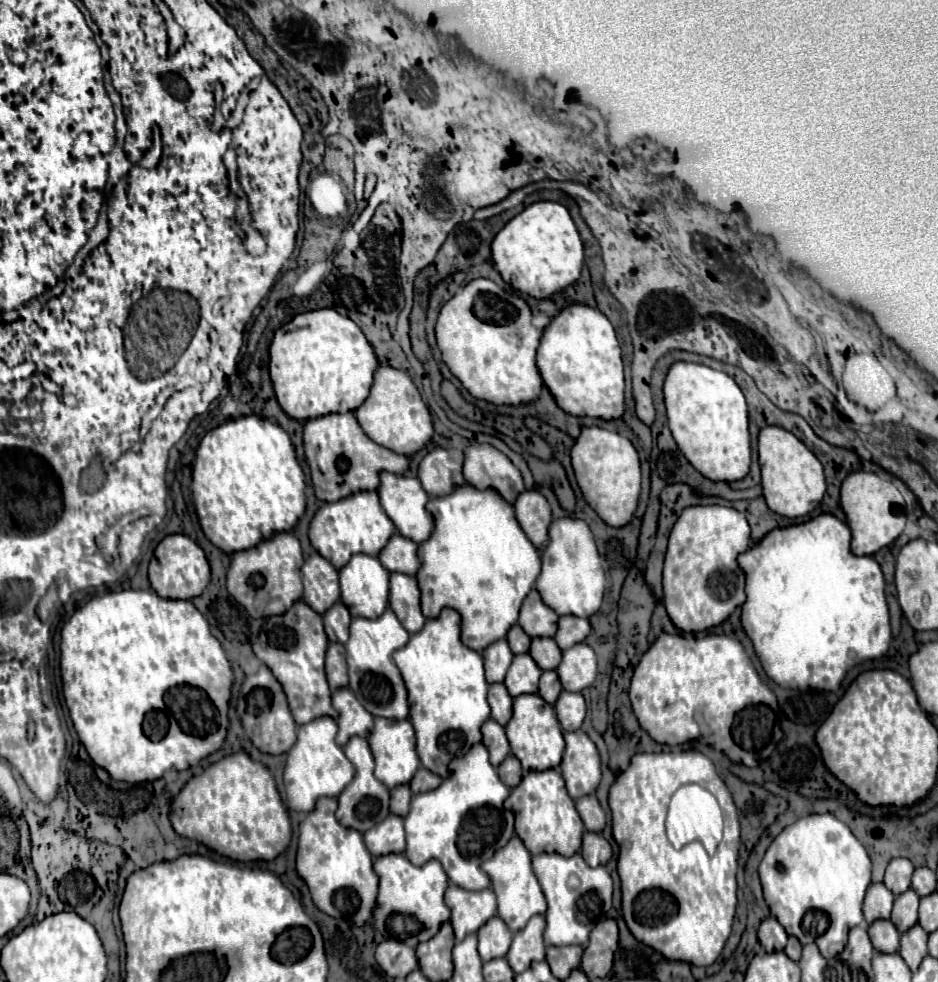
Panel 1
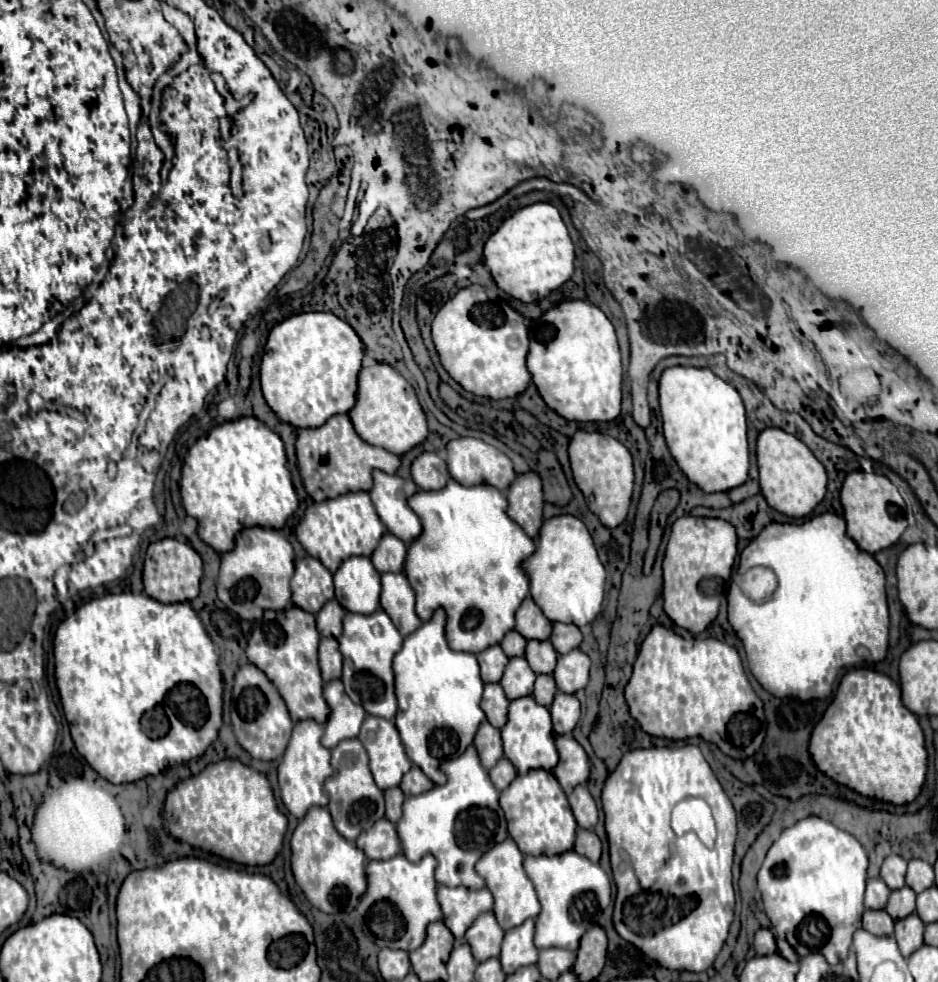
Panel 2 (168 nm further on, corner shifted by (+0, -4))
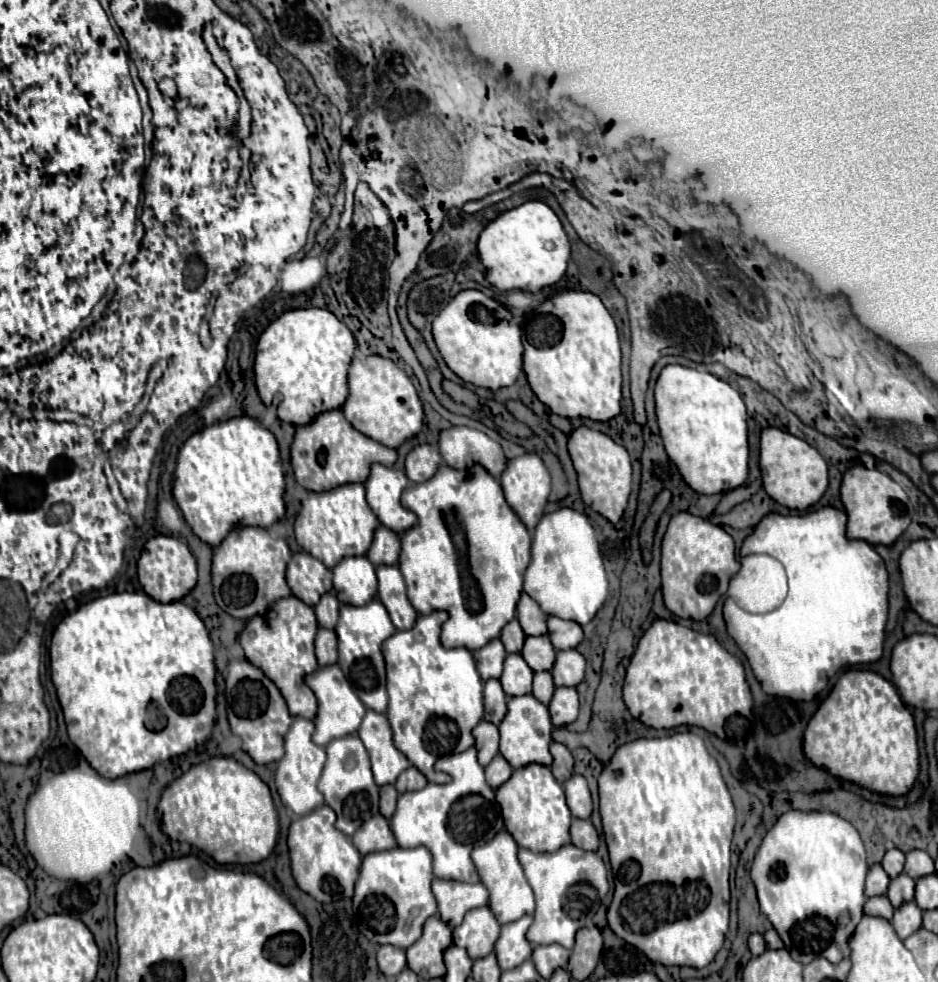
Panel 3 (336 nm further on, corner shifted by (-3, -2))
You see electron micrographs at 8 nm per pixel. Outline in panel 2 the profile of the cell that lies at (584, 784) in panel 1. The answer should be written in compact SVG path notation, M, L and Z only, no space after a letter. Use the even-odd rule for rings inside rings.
M558 735L556 749L560 755L558 765L552 769L560 787L566 795L574 791L578 785L586 785L592 773L592 763L584 747L572 735Z

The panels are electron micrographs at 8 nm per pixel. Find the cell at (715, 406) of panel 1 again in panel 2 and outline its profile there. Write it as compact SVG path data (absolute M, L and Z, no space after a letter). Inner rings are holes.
M670 367L660 377L660 413L672 457L702 491L730 491L748 479L746 411L730 383L710 369Z

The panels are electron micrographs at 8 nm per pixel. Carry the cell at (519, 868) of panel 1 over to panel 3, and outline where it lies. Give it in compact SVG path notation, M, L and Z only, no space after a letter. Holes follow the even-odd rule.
M499 831L487 845L483 847L475 847L471 851L471 859L477 867L479 879L481 883L487 887L489 891L489 907L493 911L493 915L497 917L497 921L501 925L517 921L523 915L531 915L535 909L535 899L533 899L533 891L523 875L521 863L517 859L517 845L515 839L507 833L507 831Z

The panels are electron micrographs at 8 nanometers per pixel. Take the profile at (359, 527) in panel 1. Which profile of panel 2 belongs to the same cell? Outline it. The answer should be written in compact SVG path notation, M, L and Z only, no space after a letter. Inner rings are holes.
M366 491L358 493L346 493L336 499L326 499L320 503L314 503L306 509L304 519L296 527L298 541L302 547L316 559L320 559L332 573L340 567L340 563L352 555L364 555L370 557L376 549L376 543L386 533L384 523L376 515L376 509L370 501L370 495Z

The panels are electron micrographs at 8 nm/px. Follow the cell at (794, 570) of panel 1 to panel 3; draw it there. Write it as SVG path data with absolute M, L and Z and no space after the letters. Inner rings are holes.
M821 507L805 515L769 513L743 541L741 555L771 555L783 563L789 577L789 595L775 611L763 615L747 613L733 599L725 599L723 605L727 633L745 653L753 673L757 673L757 681L769 695L787 697L793 701L811 701L845 665L873 663L883 653L889 593L887 569L873 545L869 545L867 541L849 541L845 537L845 523L845 511L833 507Z

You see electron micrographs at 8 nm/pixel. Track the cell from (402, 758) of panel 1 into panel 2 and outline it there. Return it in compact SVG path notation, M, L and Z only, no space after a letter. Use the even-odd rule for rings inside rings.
M368 715L358 739L368 751L370 771L380 789L398 787L404 773L410 771L412 763L404 751L394 721Z

